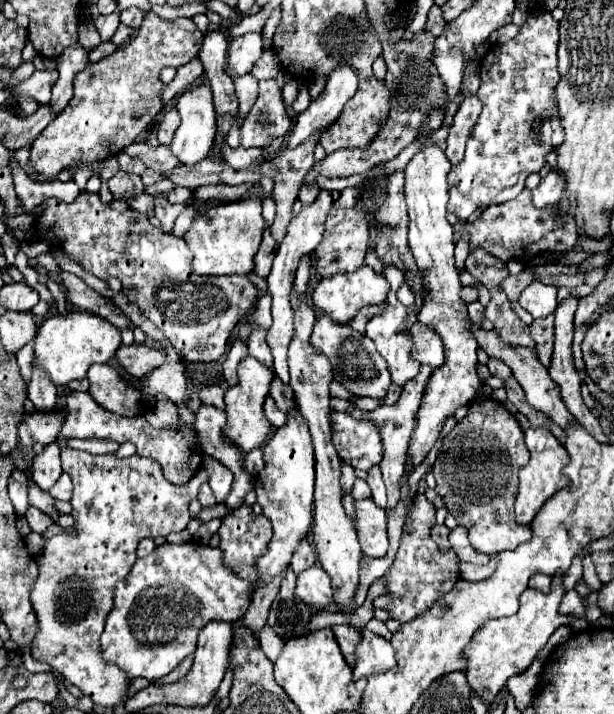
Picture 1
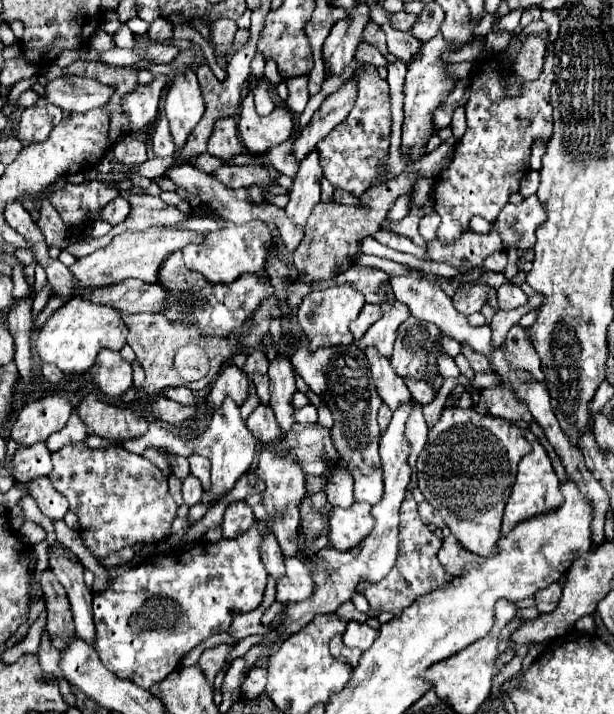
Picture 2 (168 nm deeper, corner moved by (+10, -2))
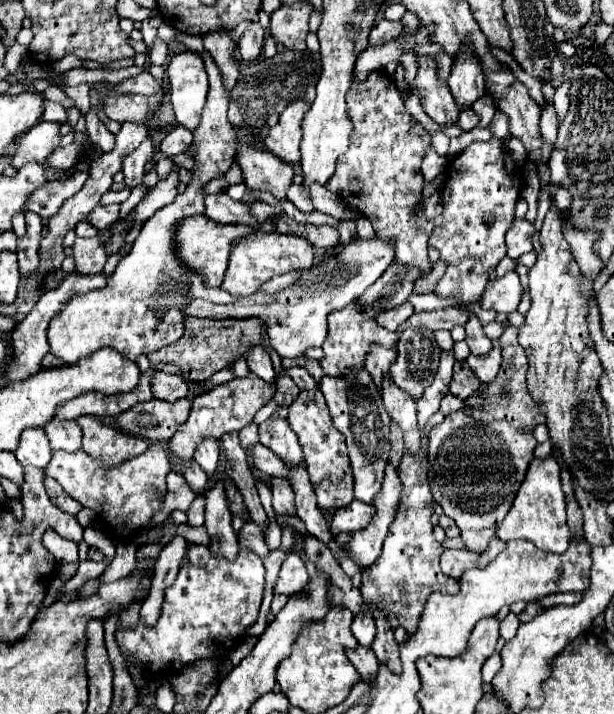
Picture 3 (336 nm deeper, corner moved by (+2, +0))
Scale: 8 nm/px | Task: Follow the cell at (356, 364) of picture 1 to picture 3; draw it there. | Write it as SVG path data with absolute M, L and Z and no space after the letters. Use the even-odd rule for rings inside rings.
M362 368L362 372L350 372L340 378L324 376L320 382L320 390L326 398L334 426L346 436L348 456L354 470L354 496L362 502L372 502L372 498L382 488L384 468L390 450L390 416L382 404L382 394L372 384L366 368Z

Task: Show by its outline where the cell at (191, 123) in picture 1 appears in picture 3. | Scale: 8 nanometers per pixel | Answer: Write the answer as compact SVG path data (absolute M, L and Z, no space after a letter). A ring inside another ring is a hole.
M196 52L176 54L166 68L166 76L178 124L194 130L200 124L200 112L208 94L208 76L202 56Z

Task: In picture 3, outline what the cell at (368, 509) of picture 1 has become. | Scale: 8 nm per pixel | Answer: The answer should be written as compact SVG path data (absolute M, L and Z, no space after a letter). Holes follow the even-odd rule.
M354 500L350 506L346 508L338 508L332 516L332 534L342 534L342 532L358 532L362 528L366 528L366 524L372 520L374 516L374 506Z

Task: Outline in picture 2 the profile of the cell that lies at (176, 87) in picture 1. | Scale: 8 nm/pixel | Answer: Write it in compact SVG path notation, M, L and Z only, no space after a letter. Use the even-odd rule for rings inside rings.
M158 74L150 84L138 86L136 92L132 92L124 98L124 110L130 116L132 130L140 130L156 120L160 94L162 94L166 82L168 82L168 76Z

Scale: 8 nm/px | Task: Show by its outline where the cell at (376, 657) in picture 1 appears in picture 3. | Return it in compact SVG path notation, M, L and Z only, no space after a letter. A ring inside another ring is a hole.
M358 612L352 622L352 634L360 646L370 646L376 636L376 624L372 612Z

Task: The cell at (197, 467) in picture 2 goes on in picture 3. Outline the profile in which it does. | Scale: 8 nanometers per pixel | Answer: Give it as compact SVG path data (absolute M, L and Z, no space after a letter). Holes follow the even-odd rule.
M202 440L194 452L194 460L204 468L208 476L212 476L218 468L218 458L220 458L220 446L218 440Z

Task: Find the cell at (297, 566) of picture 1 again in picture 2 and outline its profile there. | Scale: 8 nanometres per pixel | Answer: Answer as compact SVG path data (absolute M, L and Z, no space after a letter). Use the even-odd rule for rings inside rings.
M288 508L286 514L274 524L272 532L282 548L284 558L294 558L300 552L300 540L298 540L298 524L300 524L300 516L298 516L298 508Z

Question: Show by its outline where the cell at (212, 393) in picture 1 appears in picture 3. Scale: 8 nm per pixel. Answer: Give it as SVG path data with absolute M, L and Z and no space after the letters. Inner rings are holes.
M158 372L150 384L154 388L154 398L158 400L176 402L190 394L190 384L182 376L174 376L168 372Z

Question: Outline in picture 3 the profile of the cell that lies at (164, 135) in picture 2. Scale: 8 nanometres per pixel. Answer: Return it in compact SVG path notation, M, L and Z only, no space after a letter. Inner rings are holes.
M178 126L178 128L174 128L174 130L162 140L160 150L162 150L164 154L174 156L174 154L184 152L190 142L192 142L192 132L186 130L186 128L182 128L182 126Z

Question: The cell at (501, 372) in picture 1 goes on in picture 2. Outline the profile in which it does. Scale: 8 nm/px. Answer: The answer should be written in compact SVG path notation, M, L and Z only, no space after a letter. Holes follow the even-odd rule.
M462 344L462 354L468 358L468 362L470 362L470 366L474 368L474 372L486 372L488 362L486 362L486 358L484 358L482 354L476 354L476 352L470 350L470 346L466 346L466 344Z

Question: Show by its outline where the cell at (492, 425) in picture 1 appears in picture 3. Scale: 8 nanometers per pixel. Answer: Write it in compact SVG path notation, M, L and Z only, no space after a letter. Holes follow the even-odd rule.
M452 412L430 432L428 480L434 500L460 528L468 550L482 552L496 534L496 524L508 514L516 490L534 458L536 438L530 430L518 432L508 422L478 422L464 412Z

